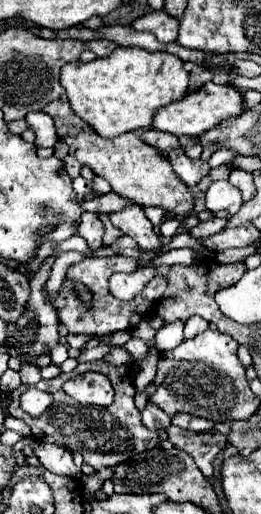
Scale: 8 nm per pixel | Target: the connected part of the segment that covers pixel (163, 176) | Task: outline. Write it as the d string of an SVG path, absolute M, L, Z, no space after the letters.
M62 96L60 100L54 100L52 104L46 104L42 112L54 118L58 138L70 144L70 154L76 156L84 166L92 168L96 176L108 180L116 194L134 200L142 208L162 206L166 212L172 212L176 216L186 216L192 210L194 200L192 200L190 188L176 176L176 172L172 170L172 164L154 146L148 146L146 142L142 142L142 138L136 136L134 132L120 134L116 138L98 136L84 120L80 120L72 112L66 96Z

